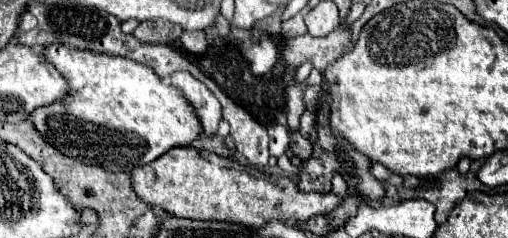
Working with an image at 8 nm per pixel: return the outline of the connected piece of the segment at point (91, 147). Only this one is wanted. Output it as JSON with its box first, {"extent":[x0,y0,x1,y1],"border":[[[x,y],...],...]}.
{"extent":[28,44,200,172],"border":[[[62,44],[46,46],[44,58],[48,58],[48,62],[52,62],[52,66],[64,74],[68,82],[68,94],[60,102],[38,106],[28,120],[36,126],[40,136],[48,144],[56,146],[56,150],[60,150],[64,156],[90,166],[100,166],[110,172],[132,172],[138,166],[154,162],[170,148],[184,146],[200,136],[200,122],[192,112],[192,106],[182,98],[180,90],[166,86],[150,66],[122,56],[92,54],[88,50],[76,50]]]}

